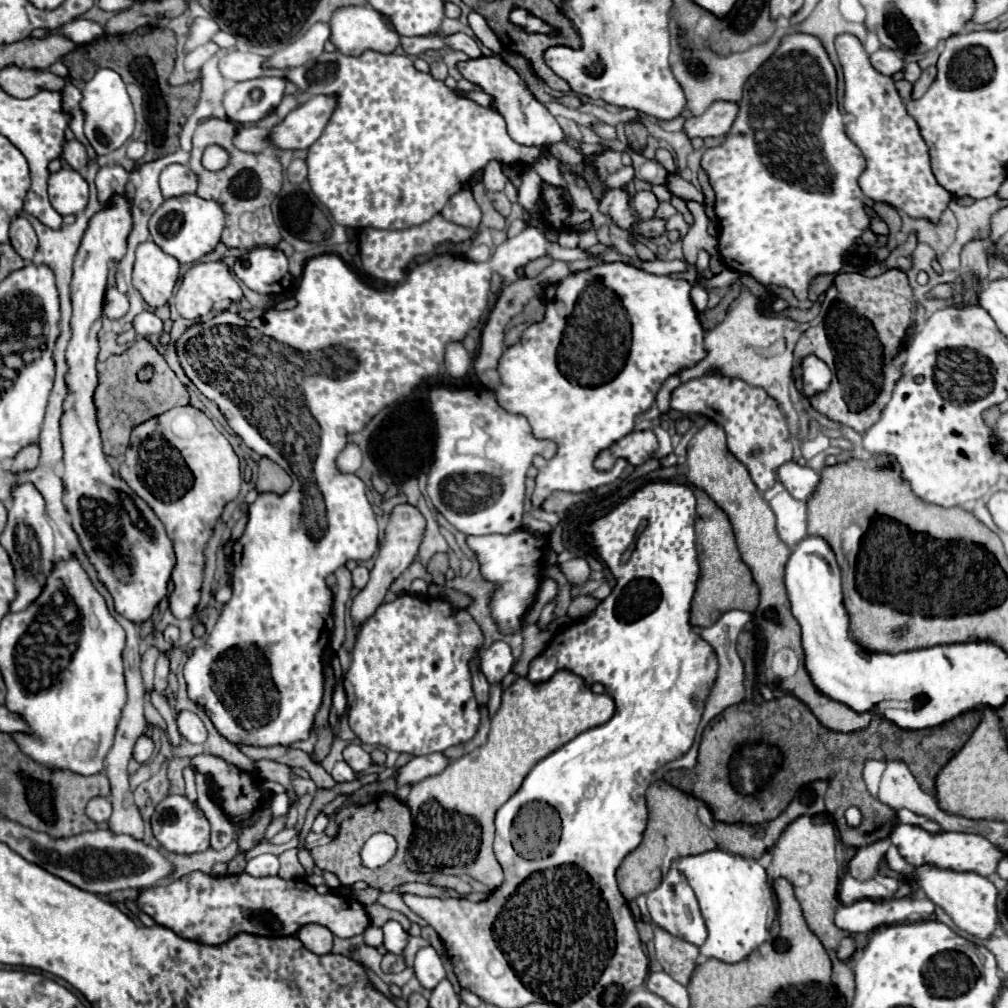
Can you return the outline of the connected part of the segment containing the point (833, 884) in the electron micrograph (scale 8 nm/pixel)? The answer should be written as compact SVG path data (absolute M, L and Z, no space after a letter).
M804 815L804 817L798 817L796 821L792 821L784 829L784 833L780 835L778 843L770 851L772 853L772 863L766 869L766 873L768 873L770 879L786 877L788 881L796 879L800 873L808 873L810 875L810 883L808 885L794 887L796 889L796 899L802 905L804 919L806 919L808 927L812 929L812 933L816 933L816 937L820 937L822 945L826 947L826 951L832 957L832 965L834 965L832 981L834 981L834 985L844 993L846 1001L852 1005L854 993L856 993L854 969L852 969L854 961L840 961L836 957L836 949L840 947L840 941L844 937L848 937L848 933L838 929L836 923L834 923L836 909L840 907L840 903L836 899L838 897L838 865L836 865L836 859L834 859L834 851L836 851L834 823L828 817L822 817L822 815L818 815L818 817Z

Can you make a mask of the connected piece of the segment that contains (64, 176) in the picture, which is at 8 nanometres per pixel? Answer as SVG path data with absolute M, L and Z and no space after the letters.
M60 169L48 177L48 195L60 215L78 215L88 205L88 183L74 169Z

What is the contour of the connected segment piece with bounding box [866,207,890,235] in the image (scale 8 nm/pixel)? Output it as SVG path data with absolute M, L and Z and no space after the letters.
M868 207L866 211L868 211L868 215L870 215L870 221L872 221L870 229L872 229L876 235L888 235L888 233L890 233L888 225L886 225L886 223L884 223L884 221L882 221L882 219L880 219L880 217L878 217L878 215L876 215L876 213L870 209L870 207Z

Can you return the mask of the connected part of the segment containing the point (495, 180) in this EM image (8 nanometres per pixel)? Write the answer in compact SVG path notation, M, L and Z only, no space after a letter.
M490 161L490 163L484 167L482 183L486 185L486 189L488 189L490 193L496 193L496 191L504 191L506 175L502 173L502 165L500 165L498 161Z

